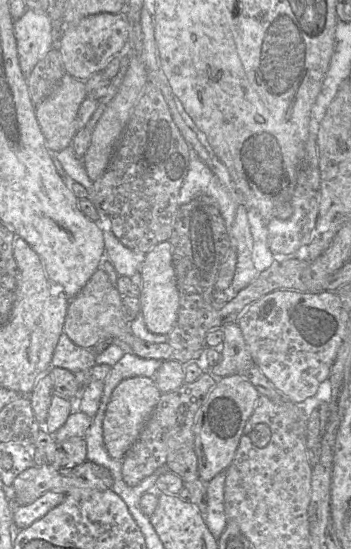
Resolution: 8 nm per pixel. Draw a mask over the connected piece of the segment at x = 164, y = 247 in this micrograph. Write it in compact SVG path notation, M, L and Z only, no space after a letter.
M164 241L153 247L144 256L141 265L142 290L139 295L140 313L147 329L157 335L168 335L174 328L179 309L179 293L172 263L171 244Z

